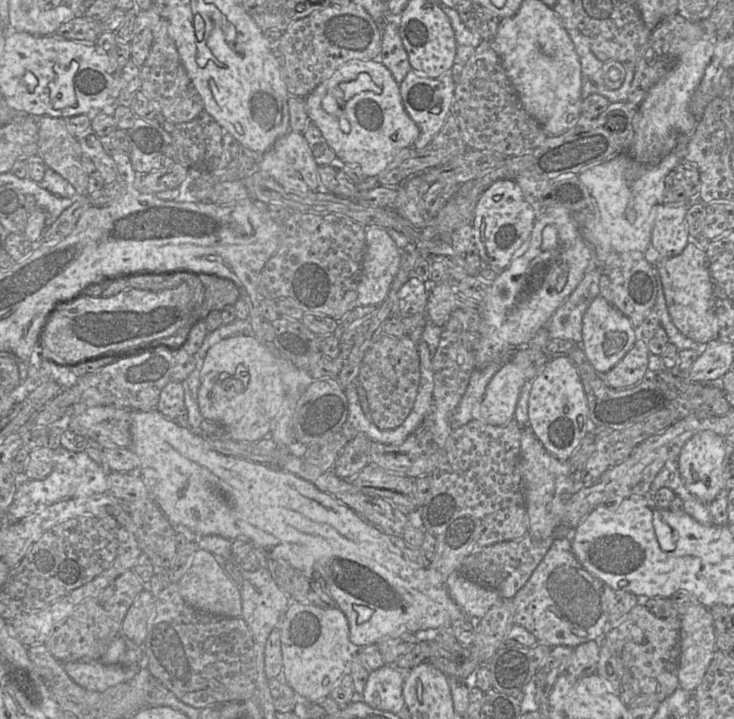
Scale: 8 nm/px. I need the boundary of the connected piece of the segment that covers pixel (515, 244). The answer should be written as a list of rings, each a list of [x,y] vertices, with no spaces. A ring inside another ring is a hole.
[[[514,179],[495,181],[480,196],[471,223],[480,257],[496,272],[505,270],[529,242],[535,220],[533,208]]]

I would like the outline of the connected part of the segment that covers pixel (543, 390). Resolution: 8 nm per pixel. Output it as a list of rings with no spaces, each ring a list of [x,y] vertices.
[[[567,356],[553,357],[531,381],[528,426],[544,448],[567,461],[590,430],[587,398],[578,372]]]

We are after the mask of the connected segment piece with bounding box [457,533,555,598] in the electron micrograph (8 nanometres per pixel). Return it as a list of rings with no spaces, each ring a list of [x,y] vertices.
[[[527,533],[515,540],[498,542],[468,556],[457,572],[483,587],[496,591],[502,598],[513,598],[527,583],[554,540],[554,535],[536,540]]]

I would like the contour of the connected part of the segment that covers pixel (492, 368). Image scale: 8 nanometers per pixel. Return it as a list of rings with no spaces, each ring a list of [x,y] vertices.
[[[491,362],[482,368],[475,368],[467,389],[452,414],[451,427],[453,430],[479,417],[487,385],[500,367],[499,363]]]

